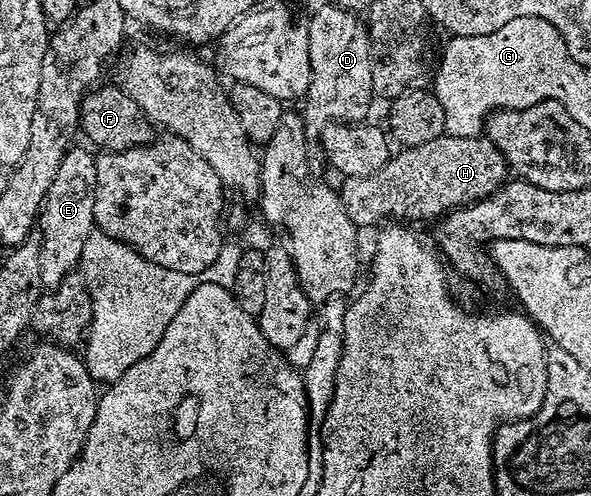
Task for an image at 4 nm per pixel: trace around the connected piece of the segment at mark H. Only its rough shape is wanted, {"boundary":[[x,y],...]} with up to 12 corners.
{"boundary":[[445,135],[344,177],[357,227],[440,219],[510,177],[485,135]]}

